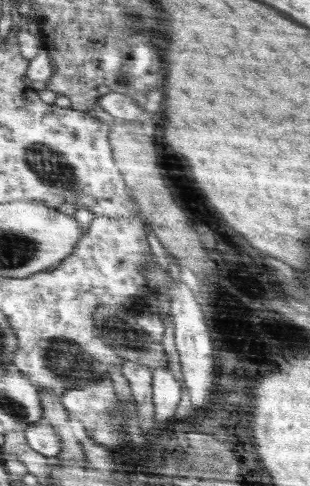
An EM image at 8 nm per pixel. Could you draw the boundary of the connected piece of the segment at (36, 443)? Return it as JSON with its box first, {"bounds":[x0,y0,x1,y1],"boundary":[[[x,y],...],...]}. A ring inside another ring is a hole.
{"bounds":[24,418,64,458],"boundary":[[[43,418],[34,424],[27,425],[24,436],[32,450],[36,450],[47,458],[60,454],[60,449],[64,444],[60,436],[54,432],[53,426]]]}

